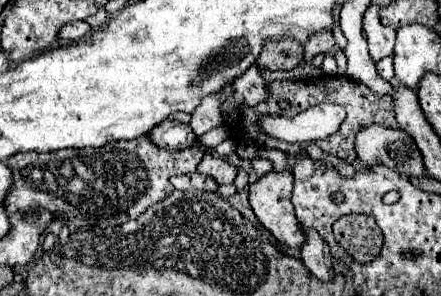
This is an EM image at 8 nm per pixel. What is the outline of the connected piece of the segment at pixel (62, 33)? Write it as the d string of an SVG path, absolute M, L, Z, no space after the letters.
M69 22L59 30L59 38L61 40L81 40L87 32L91 30L91 26L87 22Z

